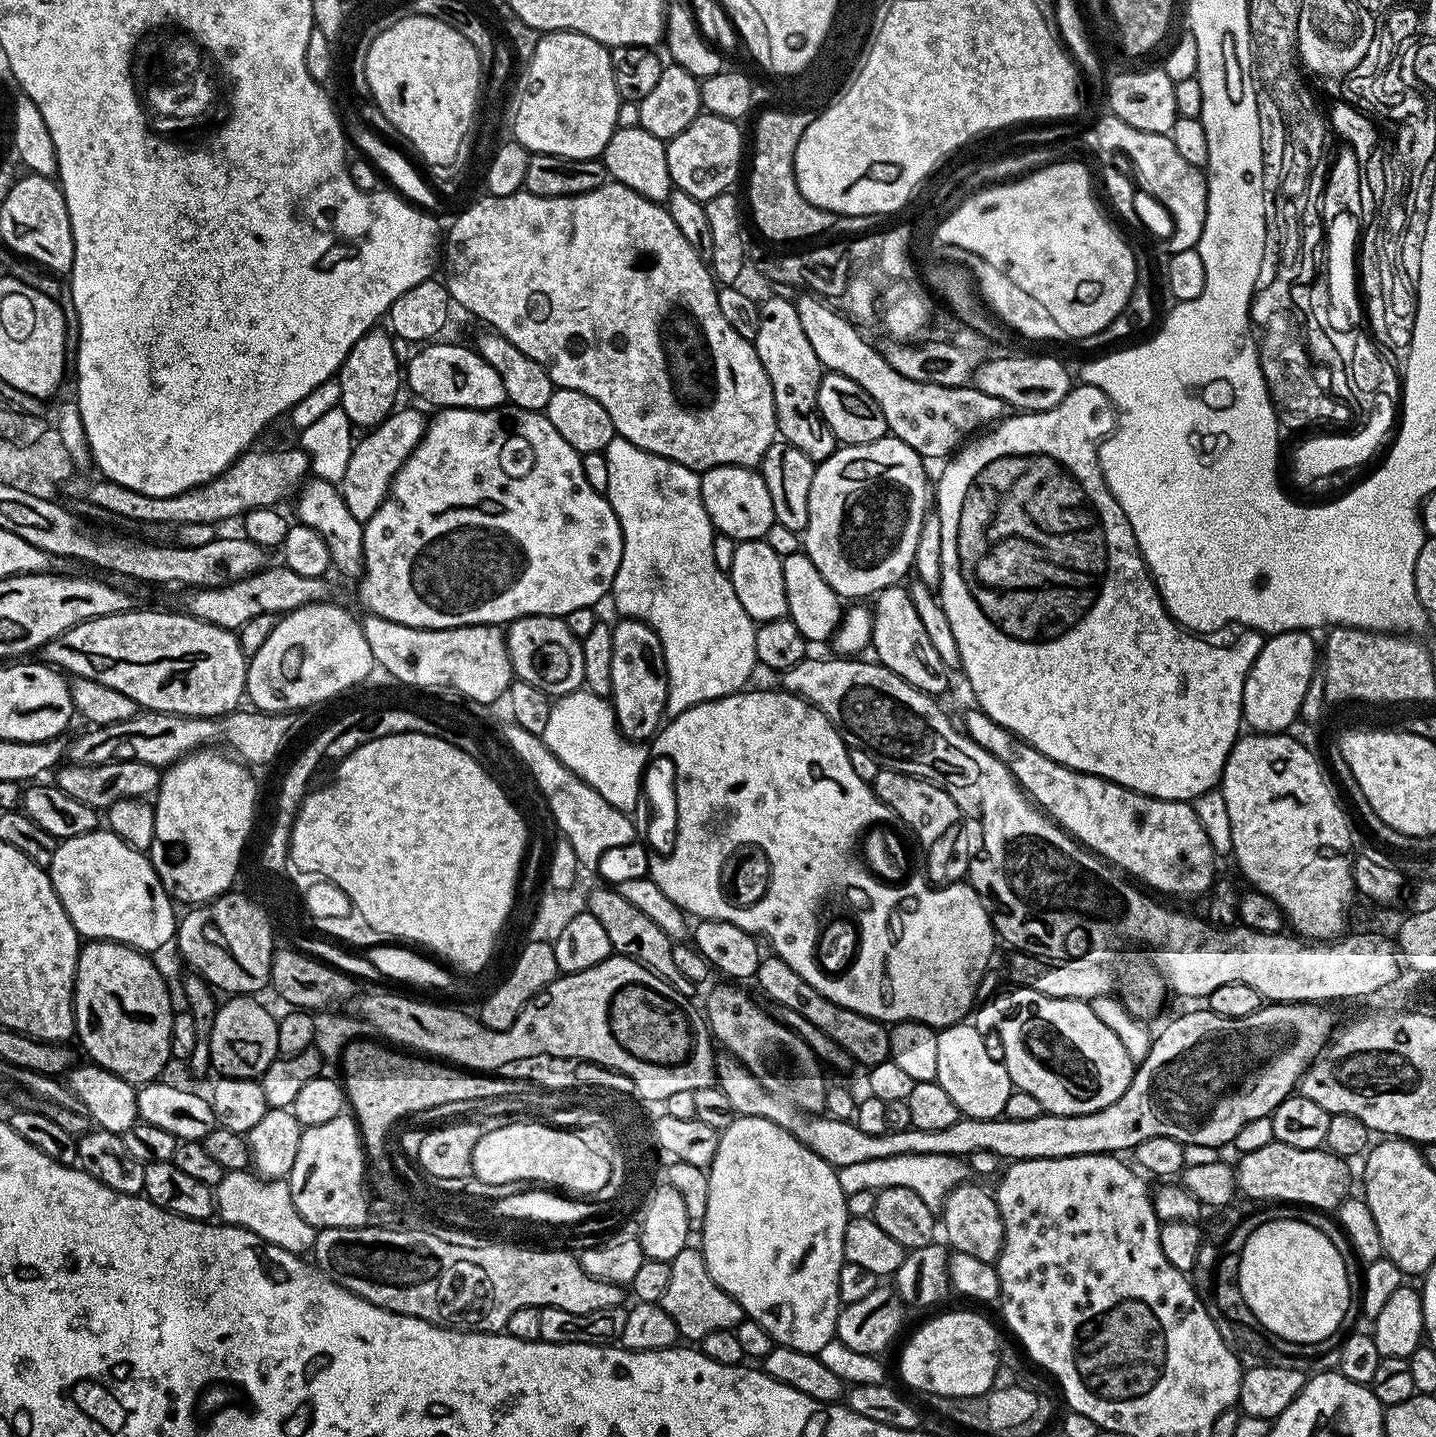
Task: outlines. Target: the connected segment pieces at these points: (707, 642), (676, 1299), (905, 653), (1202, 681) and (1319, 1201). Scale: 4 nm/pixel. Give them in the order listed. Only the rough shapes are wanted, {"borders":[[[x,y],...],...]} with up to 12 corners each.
{"borders":[[[618,435],[610,600],[646,622],[667,715],[734,695],[757,625],[691,468]],[[699,1247],[668,1261],[659,1304],[685,1341],[745,1314]],[[904,586],[876,593],[875,659],[929,694],[950,669]],[[1112,399],[934,484],[981,712],[1191,802],[1265,637],[1166,610],[1100,469]],[[1275,1142],[1245,1152],[1237,1189],[1253,1202],[1335,1210],[1343,1156]]]}

